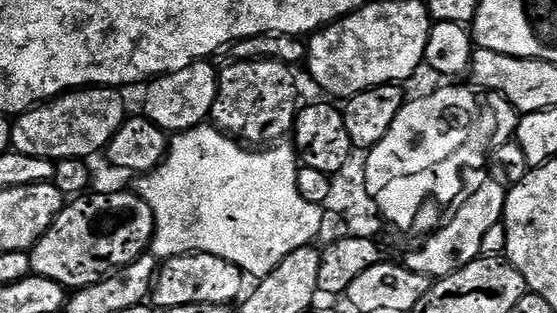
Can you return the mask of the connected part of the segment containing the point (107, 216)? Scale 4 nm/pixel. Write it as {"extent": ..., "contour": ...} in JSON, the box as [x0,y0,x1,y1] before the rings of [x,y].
{"extent":[30,191,154,290],"contour":[[[135,191],[96,192],[65,203],[50,230],[30,249],[32,271],[58,282],[66,290],[85,288],[120,271],[152,246],[154,210]]]}

